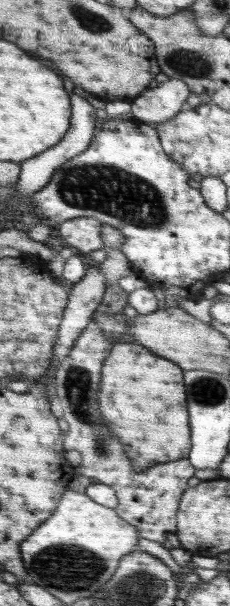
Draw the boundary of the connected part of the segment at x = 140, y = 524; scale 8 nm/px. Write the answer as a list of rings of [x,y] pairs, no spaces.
[[[91,317],[86,329],[77,337],[70,353],[55,371],[55,388],[62,406],[62,418],[68,423],[68,431],[62,437],[64,449],[76,449],[82,456],[82,462],[75,467],[76,475],[96,479],[114,489],[117,495],[116,515],[138,530],[139,538],[163,545],[168,532],[176,534],[176,512],[183,493],[189,487],[188,479],[194,477],[195,467],[188,458],[159,463],[139,472],[130,465],[120,441],[102,423],[96,403],[100,371],[108,357],[107,347],[110,344],[113,344],[112,341],[105,337]]]

